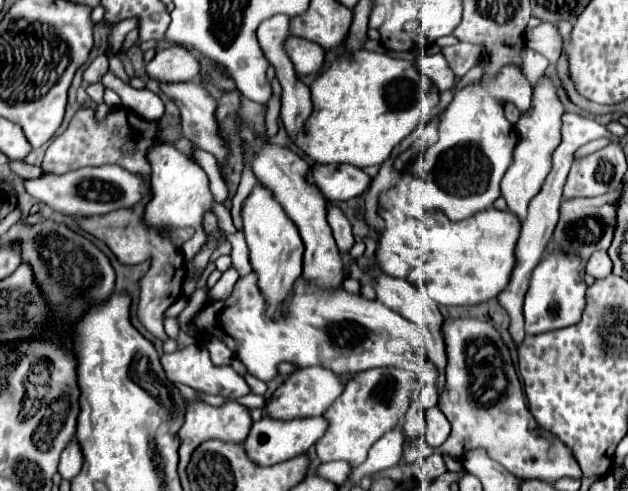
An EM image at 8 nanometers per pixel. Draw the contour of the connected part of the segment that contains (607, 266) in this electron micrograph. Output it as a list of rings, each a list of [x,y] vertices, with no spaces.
[[[596,251],[596,253],[590,257],[588,265],[586,265],[586,273],[594,275],[596,279],[602,279],[602,277],[610,275],[610,273],[612,273],[612,261],[610,261],[608,253],[606,253],[606,251]]]

